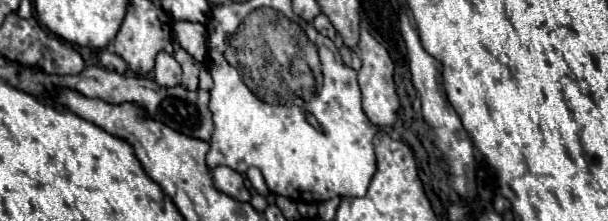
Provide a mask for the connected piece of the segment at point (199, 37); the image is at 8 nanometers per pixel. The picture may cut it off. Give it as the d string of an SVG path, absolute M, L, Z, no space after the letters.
M175 21L173 23L173 39L197 61L205 61L207 57L207 29L201 23L191 21Z

